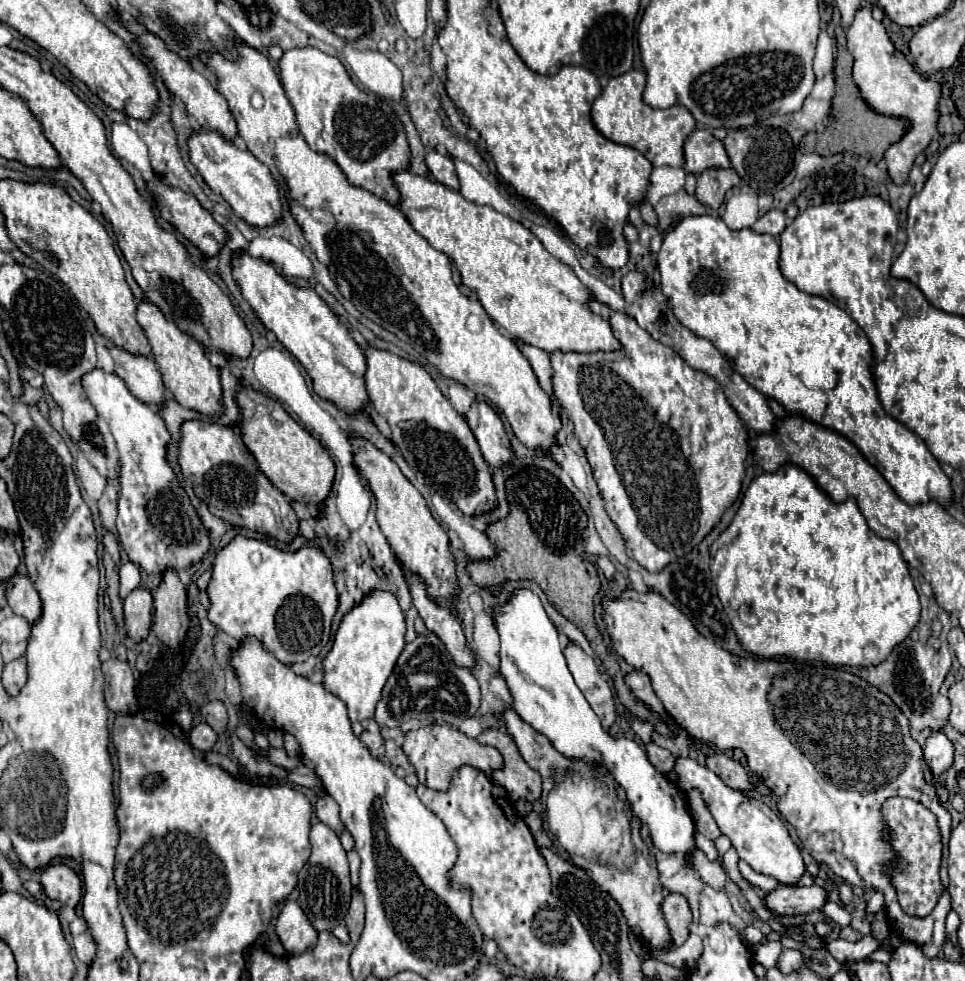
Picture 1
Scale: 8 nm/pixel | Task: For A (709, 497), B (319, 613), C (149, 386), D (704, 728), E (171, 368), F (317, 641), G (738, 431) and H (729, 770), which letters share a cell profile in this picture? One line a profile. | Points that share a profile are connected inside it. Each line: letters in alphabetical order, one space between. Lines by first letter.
A G
B F
C
D
E
H

